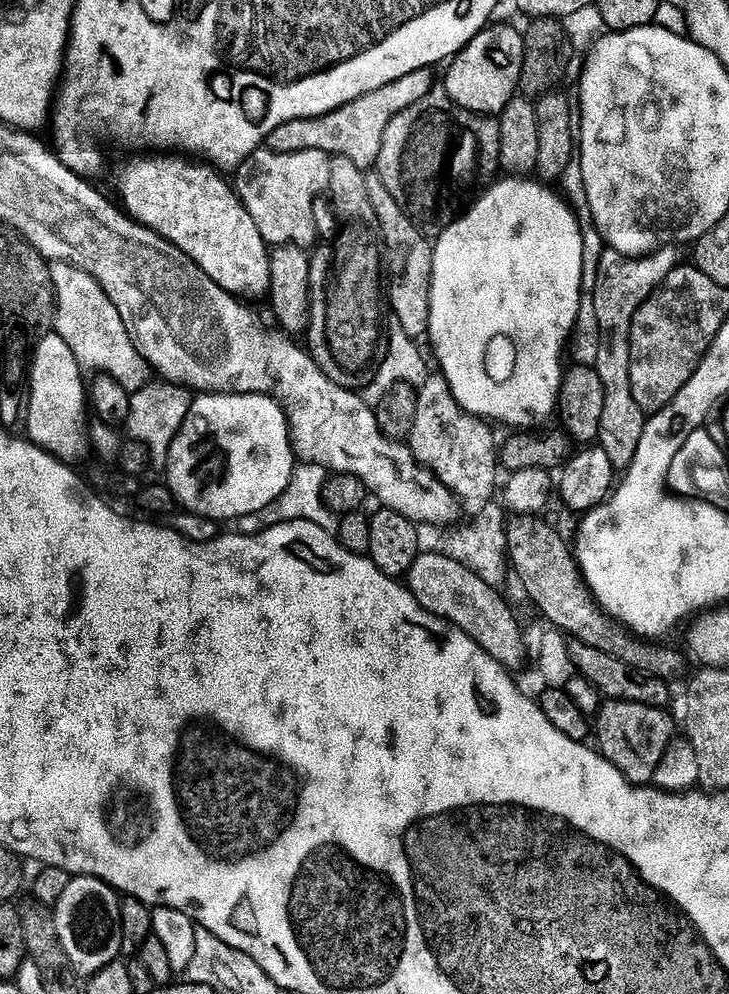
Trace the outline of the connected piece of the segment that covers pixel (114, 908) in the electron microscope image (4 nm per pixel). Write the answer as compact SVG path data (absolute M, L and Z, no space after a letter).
M93 876L71 877L69 886L58 898L54 907L58 938L77 977L93 976L98 970L102 970L102 966L110 966L121 959L125 951L120 913L121 899L121 893L111 888L105 880Z

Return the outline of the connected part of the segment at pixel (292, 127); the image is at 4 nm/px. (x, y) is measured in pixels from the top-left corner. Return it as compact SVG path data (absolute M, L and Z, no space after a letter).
M414 70L414 74L406 74L406 78L398 78L338 110L328 112L324 116L302 118L294 122L286 122L274 130L266 141L266 146L271 152L278 154L298 154L302 150L322 150L333 158L341 156L349 160L356 168L369 168L375 165L380 157L382 138L386 126L402 110L414 106L419 100L427 101L432 92L432 75L428 70Z

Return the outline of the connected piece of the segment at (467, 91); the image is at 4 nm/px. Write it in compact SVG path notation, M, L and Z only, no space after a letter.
M496 24L484 28L474 39L466 45L458 55L452 57L447 65L448 77L444 80L444 88L455 107L474 112L485 118L499 117L506 110L510 101L517 99L520 79L522 78L522 66L524 65L524 34L518 27L511 28L508 24Z

